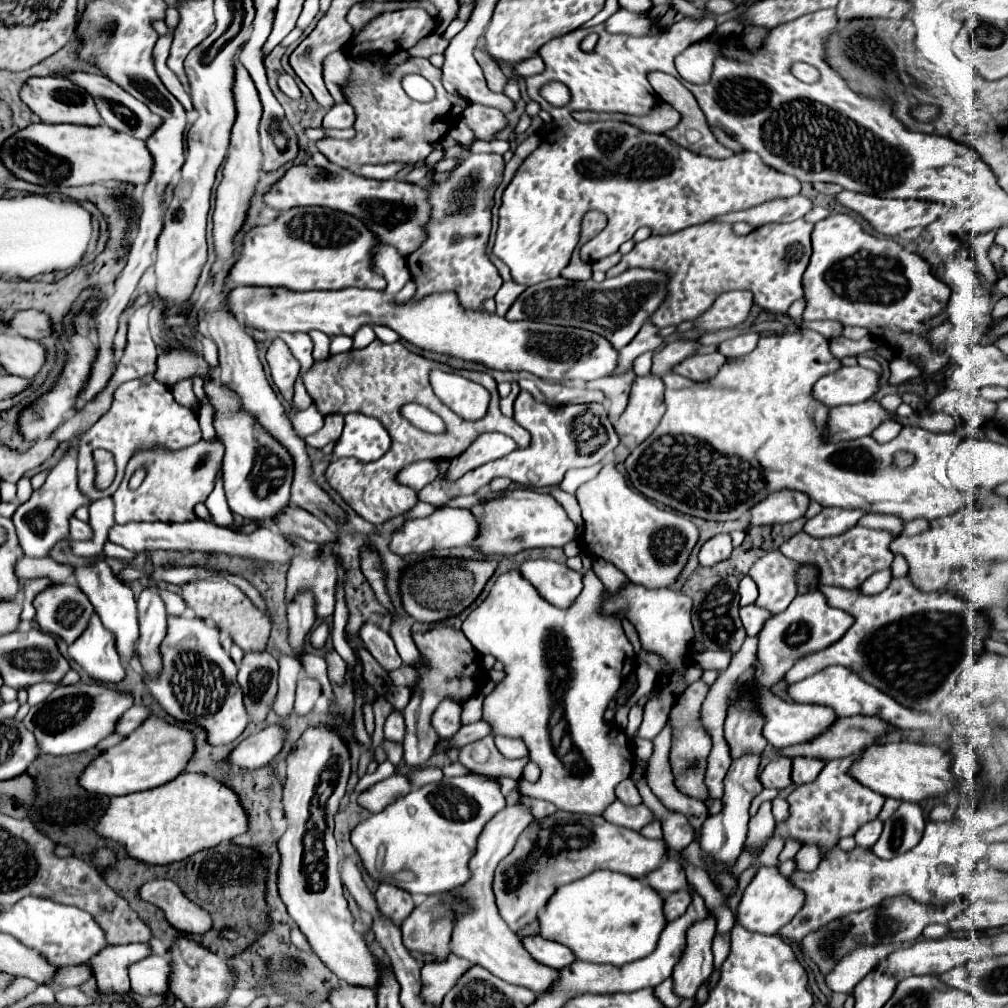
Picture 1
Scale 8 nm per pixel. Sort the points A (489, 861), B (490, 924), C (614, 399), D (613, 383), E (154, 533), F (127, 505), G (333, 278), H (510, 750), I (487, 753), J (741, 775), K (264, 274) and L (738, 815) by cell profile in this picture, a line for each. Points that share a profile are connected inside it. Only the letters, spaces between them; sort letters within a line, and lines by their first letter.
A B
C D
E
F
G K
H
I
J L

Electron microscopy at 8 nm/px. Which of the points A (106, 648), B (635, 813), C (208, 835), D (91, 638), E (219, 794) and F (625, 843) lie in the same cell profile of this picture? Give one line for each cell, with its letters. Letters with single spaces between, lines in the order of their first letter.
A D
B
C E
F

